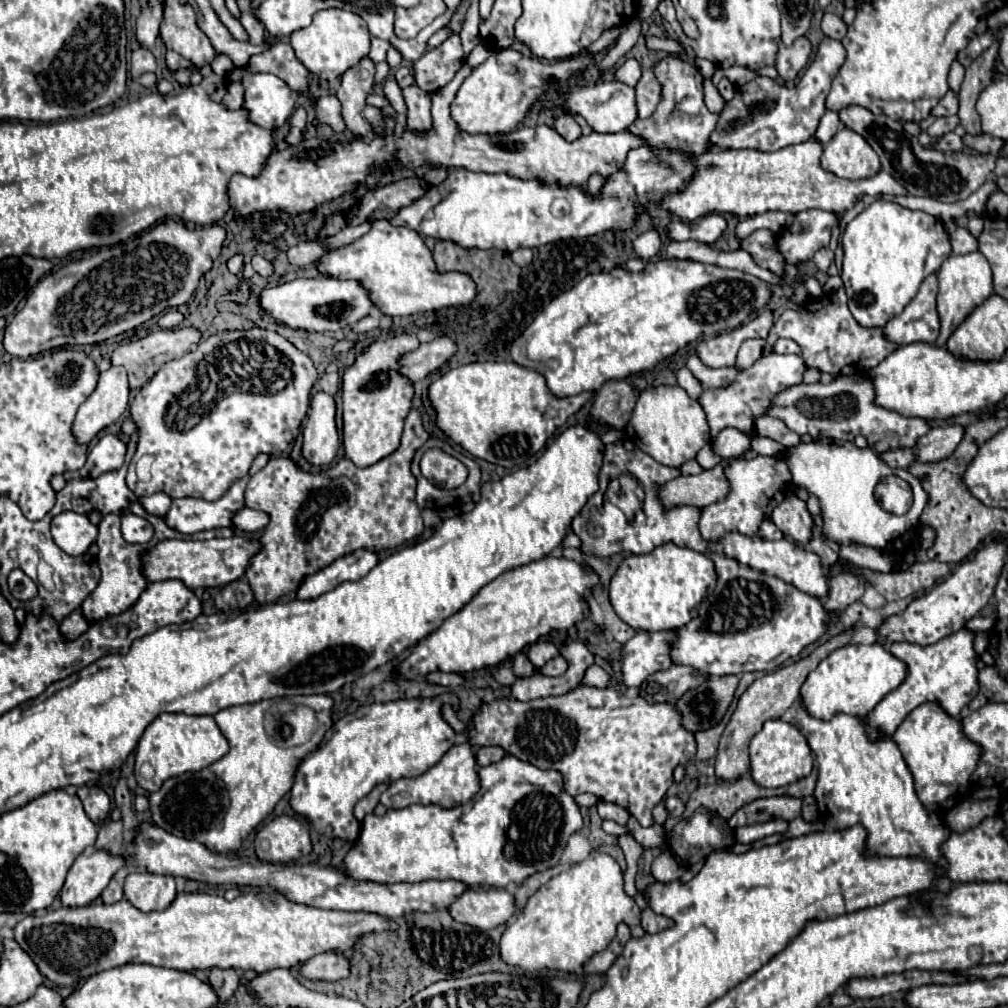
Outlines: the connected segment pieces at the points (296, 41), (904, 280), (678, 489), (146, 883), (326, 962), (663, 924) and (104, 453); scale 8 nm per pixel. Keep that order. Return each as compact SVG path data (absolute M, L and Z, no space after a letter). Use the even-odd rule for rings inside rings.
M323 9L313 15L313 23L305 29L299 29L291 35L289 43L295 51L295 57L319 79L335 81L339 79L349 67L357 65L363 57L367 57L369 49L369 29L367 23L355 15L347 13L343 9Z
M883 199L873 201L853 221L847 223L841 237L841 279L849 297L849 309L859 325L881 327L899 315L915 297L921 281L925 279L923 265L929 253L931 231L937 223L941 223L945 229L942 221L923 211L911 211L899 203Z
M715 465L693 477L677 477L663 485L659 497L665 507L675 505L695 505L707 507L711 503L723 501L729 493L729 481L723 473L723 465Z
M129 873L123 889L125 899L145 913L165 909L177 895L173 877L153 873Z
M321 953L303 963L301 975L305 979L317 979L317 981L339 981L349 977L349 961L343 955L337 953Z
M649 907L641 913L641 927L645 929L645 933L659 933L663 929L669 929L671 927L671 921L653 913Z
M107 433L103 435L97 445L93 445L87 453L87 461L79 471L73 473L65 473L63 477L69 479L81 479L81 477L99 477L101 473L107 471L115 471L123 465L123 457L125 457L125 443L119 441L115 435Z

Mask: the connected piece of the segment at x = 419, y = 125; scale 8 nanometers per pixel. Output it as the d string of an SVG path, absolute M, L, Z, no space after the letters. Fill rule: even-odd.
M417 85L403 89L407 111L407 129L415 133L427 133L433 129L431 121L431 95L423 93Z

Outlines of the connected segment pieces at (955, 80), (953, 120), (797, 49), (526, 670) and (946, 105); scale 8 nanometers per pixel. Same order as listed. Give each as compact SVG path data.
M955 59L953 65L951 65L951 71L949 71L949 87L955 89L955 91L959 91L963 75L965 75L965 67Z
M939 117L939 119L935 119L935 123L927 129L927 135L929 135L929 137L941 137L941 135L953 131L957 125L959 125L959 119L957 119L957 117Z
M799 37L791 47L781 45L779 53L777 53L777 63L775 63L779 77L783 81L793 81L797 77L797 73L807 65L811 51L813 51L813 47L807 37Z
M517 653L513 657L513 671L517 677L527 677L527 675L533 675L533 665L523 653Z
M949 91L949 93L937 103L937 107L933 107L933 113L943 113L943 109L947 109L949 115L955 115L955 113L957 113L957 93Z

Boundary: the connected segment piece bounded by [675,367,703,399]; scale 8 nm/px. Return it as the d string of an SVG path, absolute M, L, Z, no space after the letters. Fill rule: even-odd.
M685 367L679 369L679 371L675 373L675 377L677 377L677 385L683 387L683 389L689 393L691 399L699 399L699 397L701 397L703 389L701 389L699 381L693 377L693 373L691 373L689 369L685 369Z

